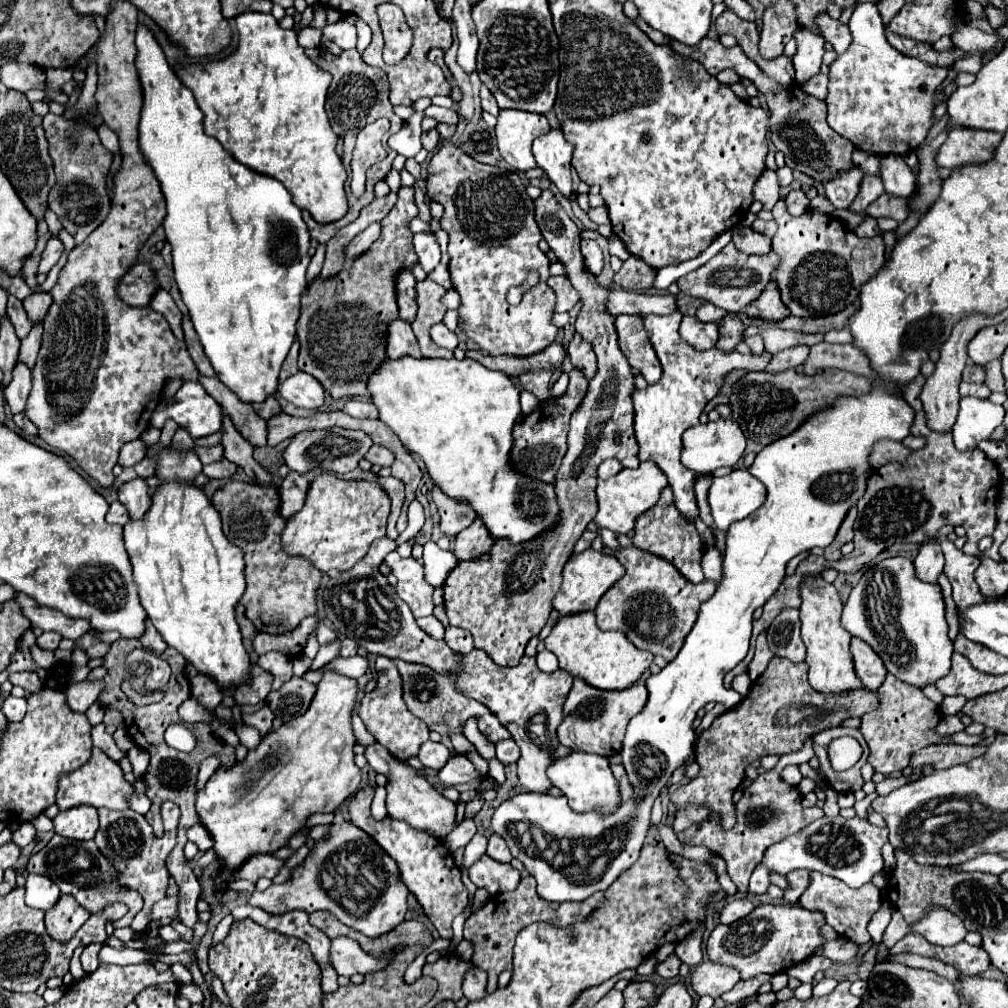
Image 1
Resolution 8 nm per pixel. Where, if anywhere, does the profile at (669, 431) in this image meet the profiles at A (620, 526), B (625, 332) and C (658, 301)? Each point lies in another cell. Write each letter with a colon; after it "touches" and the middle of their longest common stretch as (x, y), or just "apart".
A: touches (659, 468)
B: touches (654, 349)
C: touches (659, 314)

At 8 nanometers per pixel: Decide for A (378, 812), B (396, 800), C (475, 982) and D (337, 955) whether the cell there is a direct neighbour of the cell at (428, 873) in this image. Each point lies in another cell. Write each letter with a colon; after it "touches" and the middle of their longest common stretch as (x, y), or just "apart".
A: touches (370, 809)
B: touches (415, 827)
C: apart
D: apart

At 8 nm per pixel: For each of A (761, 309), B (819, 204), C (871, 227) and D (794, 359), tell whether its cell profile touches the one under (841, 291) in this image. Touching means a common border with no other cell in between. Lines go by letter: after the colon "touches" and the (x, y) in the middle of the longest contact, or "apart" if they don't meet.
A: touches (781, 299)
B: touches (820, 212)
C: touches (866, 237)
D: apart

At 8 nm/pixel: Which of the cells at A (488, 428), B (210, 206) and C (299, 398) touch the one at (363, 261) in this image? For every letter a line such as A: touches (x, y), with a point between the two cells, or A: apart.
A: touches (371, 375)
B: touches (299, 312)
C: touches (314, 378)

